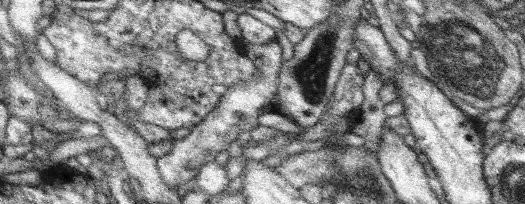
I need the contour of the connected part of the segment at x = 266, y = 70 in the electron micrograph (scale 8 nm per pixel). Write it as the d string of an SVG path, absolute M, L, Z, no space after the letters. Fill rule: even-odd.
M273 38L269 44L245 44L245 56L251 60L251 68L257 70L257 76L255 72L251 72L247 80L239 80L239 84L225 88L225 92L217 98L215 110L211 110L197 126L193 126L185 138L171 142L173 148L167 156L157 158L157 170L167 186L177 188L179 184L195 178L203 164L215 160L219 152L227 150L227 146L237 140L239 132L251 132L253 128L257 128L257 118L263 114L261 110L273 104L273 98L277 96L277 76L283 64L277 38Z

